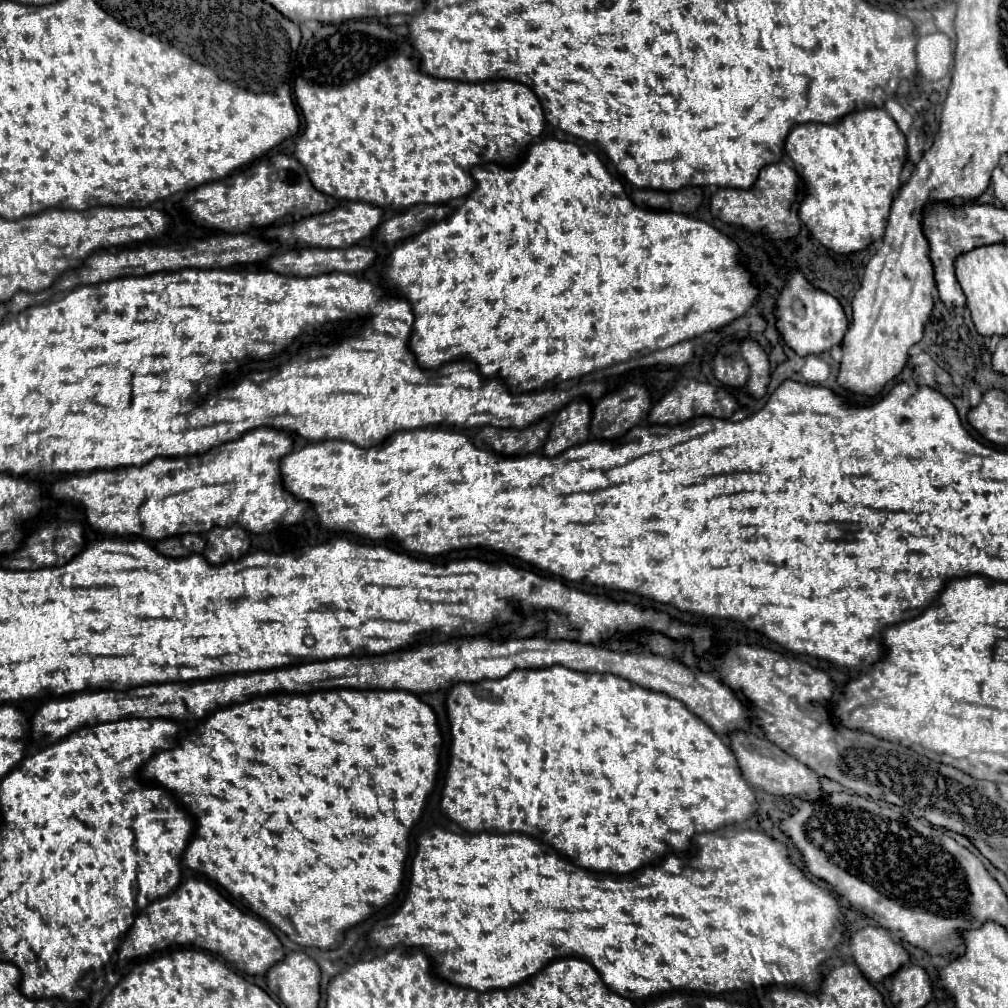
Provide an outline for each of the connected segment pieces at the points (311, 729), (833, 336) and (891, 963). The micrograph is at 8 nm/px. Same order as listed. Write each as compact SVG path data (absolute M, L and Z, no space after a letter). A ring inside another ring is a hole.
M329 689L309 695L277 693L277 697L255 697L253 701L231 705L229 709L219 709L217 713L209 715L195 731L181 739L179 747L155 755L143 767L141 775L145 781L153 781L173 791L181 805L193 815L197 829L183 855L183 863L189 869L205 873L211 881L225 887L233 895L233 899L249 907L255 915L265 919L272 927L283 931L291 941L303 947L337 949L343 943L347 929L359 925L375 911L389 905L401 889L403 865L409 851L409 833L413 825L419 821L427 797L435 787L441 745L443 739L433 709L409 691Z
M793 269L787 273L787 283L785 287L781 289L779 297L777 297L777 303L775 303L775 309L773 309L773 315L777 319L775 327L777 331L781 333L783 341L787 347L791 347L797 355L805 357L805 355L813 355L813 353L823 353L823 351L829 351L833 345L841 343L843 341L843 335L845 335L845 329L849 327L847 323L847 317L843 313L843 307L839 305L839 301L817 289L815 285L811 285L805 275L801 273L801 269ZM793 301L801 301L803 307L805 307L805 313L803 315L797 315L793 309L791 309L791 303Z
M865 927L851 935L851 953L861 973L879 983L909 963L909 953L885 927Z

